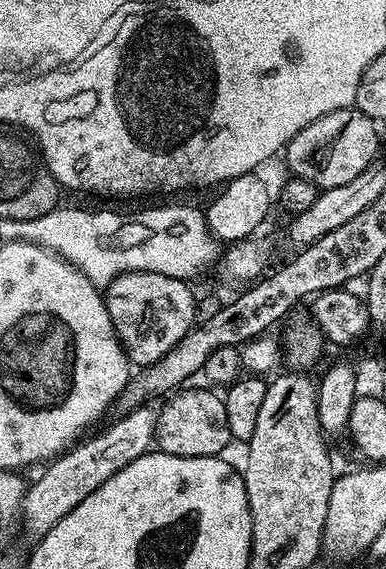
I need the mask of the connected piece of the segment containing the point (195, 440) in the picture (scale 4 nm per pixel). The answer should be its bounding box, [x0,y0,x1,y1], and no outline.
[155,390,233,457]

